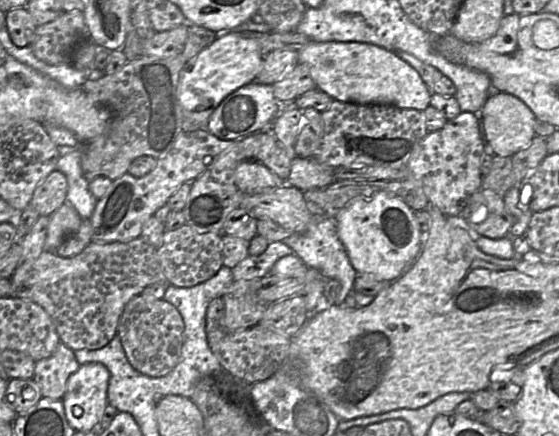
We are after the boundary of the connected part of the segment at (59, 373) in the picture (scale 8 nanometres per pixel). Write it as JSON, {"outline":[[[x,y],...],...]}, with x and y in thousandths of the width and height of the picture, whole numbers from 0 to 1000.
{"outline":[[[107,784],[91,817],[63,833],[57,869],[70,885],[75,911],[111,915],[123,862],[141,842],[132,803]]]}

